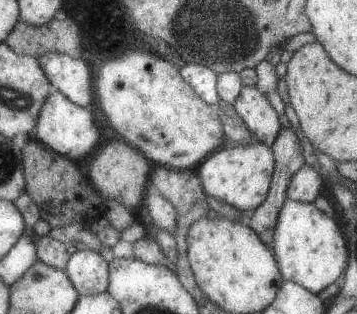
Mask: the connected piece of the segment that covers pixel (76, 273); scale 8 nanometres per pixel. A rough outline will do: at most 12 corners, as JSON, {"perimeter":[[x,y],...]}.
{"perimeter":[[77,250],[65,270],[79,296],[108,291],[108,262]]}

